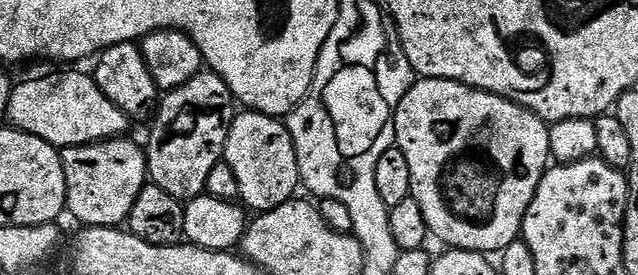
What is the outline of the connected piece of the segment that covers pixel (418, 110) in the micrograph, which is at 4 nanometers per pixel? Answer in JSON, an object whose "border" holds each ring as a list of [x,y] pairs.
{"border":[[[419,78],[410,88],[410,92],[400,101],[397,109],[394,110],[394,142],[408,161],[408,173],[412,177],[410,194],[420,205],[420,213],[424,213],[427,232],[433,238],[435,235],[440,242],[446,243],[442,245],[447,248],[483,253],[491,253],[490,251],[500,253],[513,239],[519,238],[522,218],[526,216],[528,205],[540,185],[543,173],[546,172],[547,166],[551,162],[550,146],[548,145],[549,132],[548,124],[540,116],[532,114],[531,111],[518,106],[510,99],[469,87],[463,83],[457,83],[455,79]]]}

